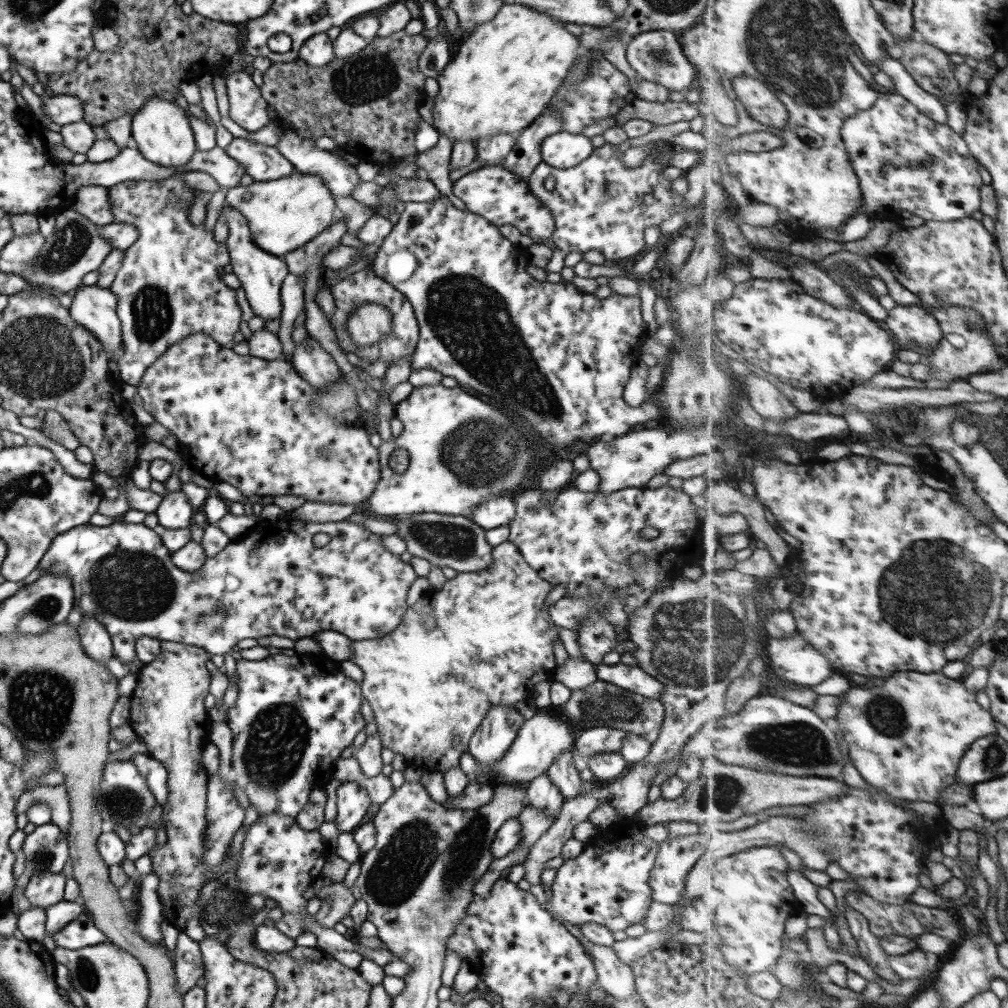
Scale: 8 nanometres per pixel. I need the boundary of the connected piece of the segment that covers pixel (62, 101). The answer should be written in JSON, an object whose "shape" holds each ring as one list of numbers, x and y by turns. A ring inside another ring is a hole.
{"shape":[[54,94,50,97,44,95,42,100,45,114,50,117,52,122,60,124,60,126,85,118,83,102,77,96]]}

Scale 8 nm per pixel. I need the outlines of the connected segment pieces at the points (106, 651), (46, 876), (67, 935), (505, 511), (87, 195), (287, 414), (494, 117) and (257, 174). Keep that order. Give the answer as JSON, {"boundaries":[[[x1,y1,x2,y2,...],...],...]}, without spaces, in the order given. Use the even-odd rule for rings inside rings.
{"boundaries":[[[84,616,77,633,87,656,104,665,113,657,112,639,101,622]],[[39,872,30,878,25,895,32,907,48,908,64,901,66,876,62,872]],[[83,912,61,931,53,934,53,942,60,948,78,950,100,943,110,943,109,938,94,924,91,915]],[[502,496,502,498,495,497,479,504,474,509,472,520,478,526,488,530,509,525,510,521,515,517,515,514,515,501]],[[102,185,80,187,70,203,76,212,83,214,99,227,115,222,111,211,109,187]],[[196,333,182,339,180,343,172,345,156,362,144,373,138,385,138,396,142,398,144,410,154,417,155,422,160,422,176,436,178,452,185,458,186,465,197,474,210,478,214,483,228,482,240,490,242,496,249,497,257,494,264,499,272,499,282,494,302,496,308,502,323,502,324,504,359,504,368,498,381,477,379,468,379,452,376,447,370,445,366,428,357,427,352,423,337,423,334,419,326,416,324,410,314,408,317,389,311,387,286,359,264,360,250,354,236,354,230,348,220,345,212,337],[328,449,330,455,322,455,320,450]],[[504,3,492,20,483,22,462,39,462,44,458,52,450,59,448,66,444,72,438,76,439,93,434,97,434,106,432,110,432,118,434,119,433,127,439,134,445,134,450,140,467,140,476,144,478,140,486,136,494,136,495,134,513,134,521,132,523,129,531,125,549,106,553,96,561,93,566,81,571,75,571,69,575,66,579,57,586,50,579,43,577,36,569,33,562,25,562,20,556,20,543,12,538,12,535,8,524,6,523,4,506,4]],[[234,137,225,148,230,158,235,158,255,180,267,181,288,176,295,169,293,164,279,153,276,145,266,146,246,138]]]}

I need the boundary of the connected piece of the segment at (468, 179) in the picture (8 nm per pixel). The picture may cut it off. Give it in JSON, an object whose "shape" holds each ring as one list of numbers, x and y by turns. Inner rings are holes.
{"shape":[[502,165,482,166,453,182,453,193,466,204,468,211,483,216,490,224,515,226,522,234,531,236,535,242,551,245,555,231,552,213,529,189,528,180,522,180]]}

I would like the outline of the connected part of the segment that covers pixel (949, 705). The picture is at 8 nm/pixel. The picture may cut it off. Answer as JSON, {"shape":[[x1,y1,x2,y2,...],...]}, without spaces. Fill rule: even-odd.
{"shape":[[898,672,886,684,874,686,867,682,853,687,842,694,845,696,839,716,838,729,843,731,849,744,850,756,855,767,867,783,877,790,906,801,924,801,940,804,946,788,958,783,962,760,977,740,999,734,998,720,986,711,964,680,956,680,943,672]]}

